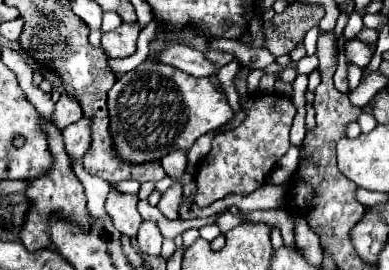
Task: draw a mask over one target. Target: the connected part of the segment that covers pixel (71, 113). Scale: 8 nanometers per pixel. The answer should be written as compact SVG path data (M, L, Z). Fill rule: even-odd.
M63 92L57 102L57 110L55 110L55 126L63 130L69 124L77 122L81 116L83 116L83 112L81 112L81 106L77 104L77 100L73 100L73 96Z

